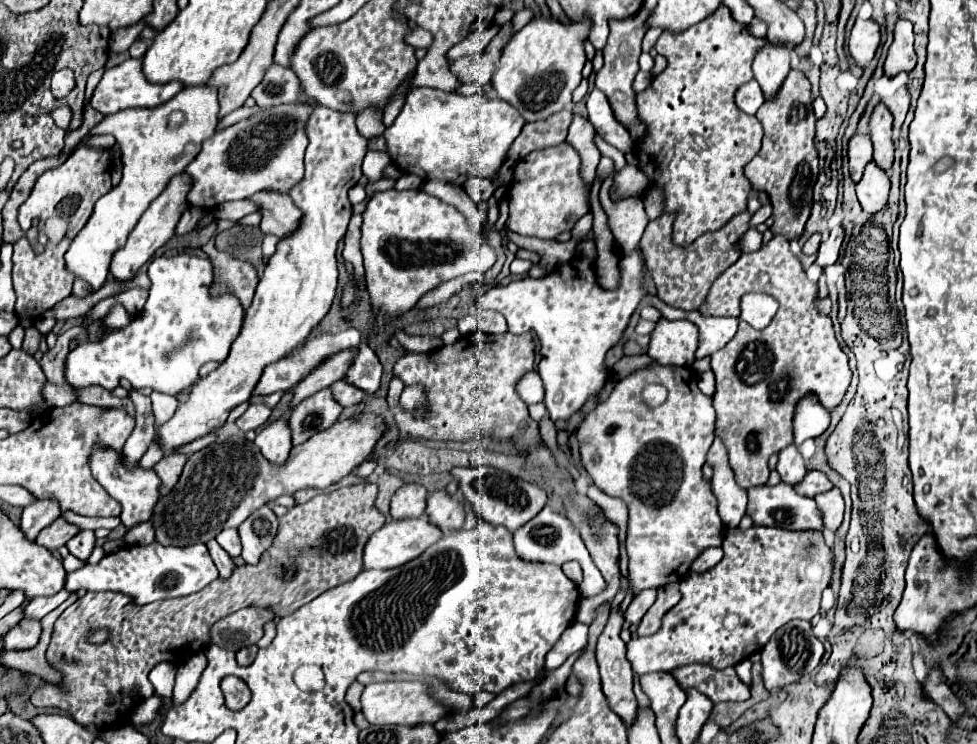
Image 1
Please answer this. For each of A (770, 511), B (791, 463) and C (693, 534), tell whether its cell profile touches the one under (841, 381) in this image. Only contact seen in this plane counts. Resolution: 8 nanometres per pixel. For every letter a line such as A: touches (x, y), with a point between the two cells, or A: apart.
A: touches (756, 485)
B: touches (785, 446)
C: touches (715, 417)

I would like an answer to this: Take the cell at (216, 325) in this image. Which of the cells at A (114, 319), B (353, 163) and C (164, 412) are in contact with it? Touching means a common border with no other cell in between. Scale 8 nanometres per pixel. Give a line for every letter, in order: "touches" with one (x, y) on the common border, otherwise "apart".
A: touches (124, 327)
B: touches (235, 338)
C: touches (164, 392)

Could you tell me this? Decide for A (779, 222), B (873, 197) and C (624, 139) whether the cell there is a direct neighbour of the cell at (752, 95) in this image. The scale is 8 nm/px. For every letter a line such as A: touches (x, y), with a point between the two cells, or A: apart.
A: touches (760, 107)
B: apart
C: apart

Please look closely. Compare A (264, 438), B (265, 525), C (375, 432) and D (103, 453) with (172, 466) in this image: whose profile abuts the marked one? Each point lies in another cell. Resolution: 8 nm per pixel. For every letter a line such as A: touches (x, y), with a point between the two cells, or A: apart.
A: apart
B: apart
C: touches (178, 478)
D: touches (159, 480)

